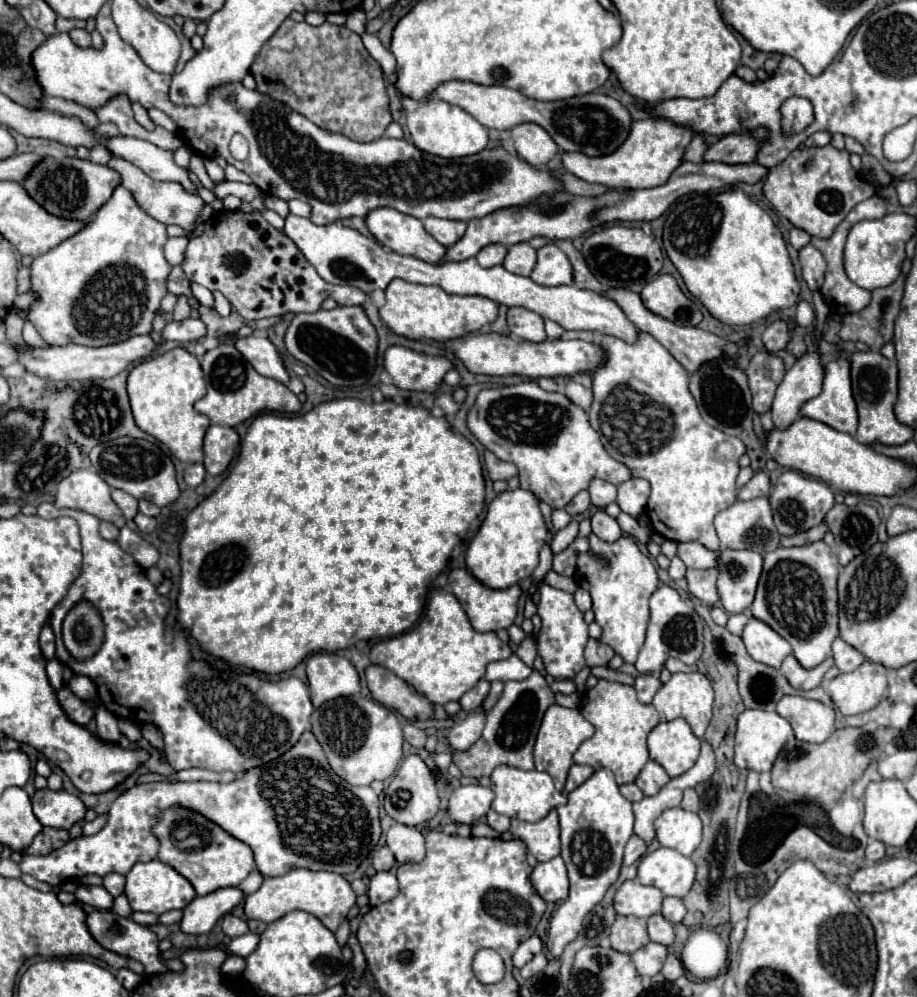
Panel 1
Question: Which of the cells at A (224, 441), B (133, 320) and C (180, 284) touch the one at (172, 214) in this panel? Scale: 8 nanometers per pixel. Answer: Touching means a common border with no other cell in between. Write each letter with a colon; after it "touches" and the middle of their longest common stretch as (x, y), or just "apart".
A: apart
B: touches (141, 207)
C: apart

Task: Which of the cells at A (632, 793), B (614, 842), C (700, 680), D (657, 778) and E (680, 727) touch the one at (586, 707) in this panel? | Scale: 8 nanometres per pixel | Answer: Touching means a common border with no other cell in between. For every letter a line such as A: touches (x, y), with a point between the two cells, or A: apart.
A: touches (626, 782)
B: touches (611, 772)
C: touches (657, 711)
D: touches (641, 770)
E: touches (647, 737)

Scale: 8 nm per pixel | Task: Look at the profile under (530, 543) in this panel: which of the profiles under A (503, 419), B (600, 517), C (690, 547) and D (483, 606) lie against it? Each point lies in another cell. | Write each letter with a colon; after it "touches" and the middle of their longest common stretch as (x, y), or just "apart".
A: touches (531, 492)
B: apart
C: apart
D: touches (485, 583)

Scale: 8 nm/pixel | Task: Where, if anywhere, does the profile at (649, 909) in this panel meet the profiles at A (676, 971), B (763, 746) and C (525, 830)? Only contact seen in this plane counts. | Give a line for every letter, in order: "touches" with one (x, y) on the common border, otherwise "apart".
A: apart
B: apart
C: apart

